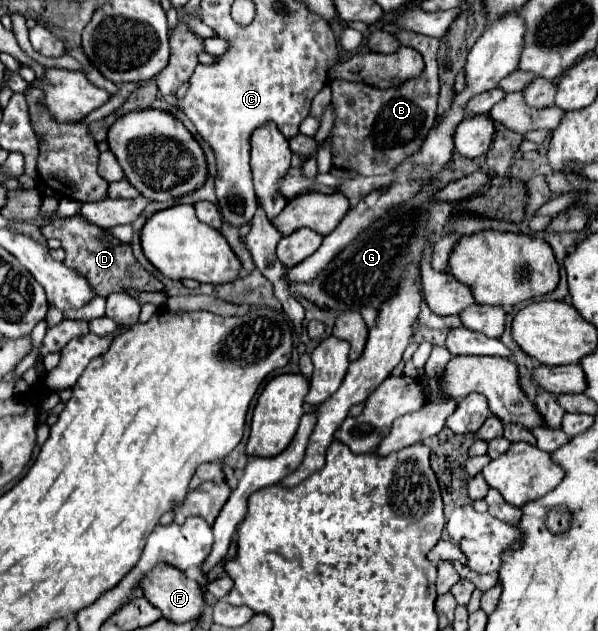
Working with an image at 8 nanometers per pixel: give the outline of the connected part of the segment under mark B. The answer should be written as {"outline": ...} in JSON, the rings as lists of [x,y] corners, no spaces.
{"outline":[[[401,30],[395,34],[405,46],[415,48],[423,60],[425,70],[419,78],[405,82],[401,88],[377,90],[367,84],[333,80],[333,112],[335,124],[327,136],[331,142],[333,166],[341,170],[351,170],[357,176],[375,176],[395,170],[397,164],[403,164],[405,158],[417,154],[429,130],[437,120],[437,98],[439,98],[439,76],[437,76],[437,50],[439,38],[421,36],[417,32]]]}

